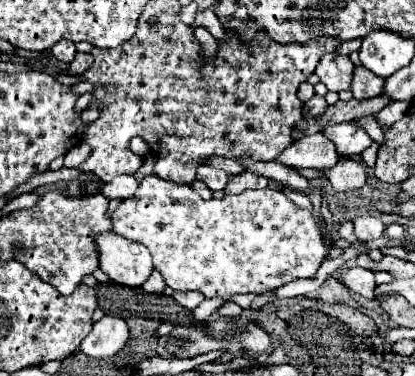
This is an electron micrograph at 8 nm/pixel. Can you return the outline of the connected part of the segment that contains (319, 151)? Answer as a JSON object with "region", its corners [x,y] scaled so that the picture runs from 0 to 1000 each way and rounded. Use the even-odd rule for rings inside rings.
{"region":[[[769,351],[706,378],[663,431],[687,431],[687,441],[706,447],[802,447],[812,436],[812,399],[807,383]]]}

